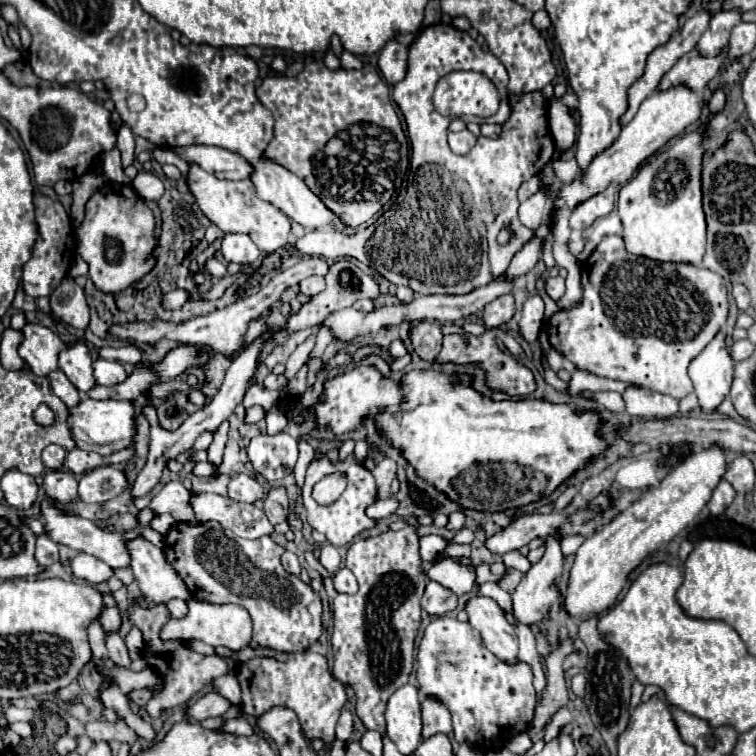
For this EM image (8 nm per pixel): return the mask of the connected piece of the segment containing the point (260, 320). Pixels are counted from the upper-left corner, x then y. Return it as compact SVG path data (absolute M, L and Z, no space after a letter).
M265 311L258 318L251 322L247 334L245 336L245 346L249 345L252 341L254 341L258 336L262 334L268 316L268 311Z

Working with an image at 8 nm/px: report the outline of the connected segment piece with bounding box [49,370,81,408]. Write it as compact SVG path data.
M55 370L49 374L49 384L53 394L57 394L67 408L75 408L81 402L81 396L77 392L77 388L67 380L67 376L61 370Z

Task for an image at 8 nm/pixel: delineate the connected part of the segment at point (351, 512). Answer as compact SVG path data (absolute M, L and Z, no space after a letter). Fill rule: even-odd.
M317 456L317 460L313 460L307 468L307 476L305 476L305 484L301 488L301 494L303 494L303 504L305 504L305 510L307 510L307 522L311 524L311 528L323 532L327 536L327 542L331 542L333 546L343 546L347 542L351 542L357 534L361 534L365 528L371 528L375 524L375 520L367 518L365 514L365 508L369 504L375 502L375 494L377 494L377 486L375 486L375 480L373 480L373 474L355 462L353 456L347 458L347 462L337 462L337 464L331 464L325 456ZM333 472L343 472L347 476L347 488L345 492L341 494L341 498L331 504L331 506L319 506L313 498L311 498L311 488L315 482L319 482L323 476L327 474L333 474Z

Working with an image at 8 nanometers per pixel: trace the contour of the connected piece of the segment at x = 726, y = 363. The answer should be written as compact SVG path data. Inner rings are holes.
M719 332L689 366L689 376L705 414L711 414L729 396L733 382L735 362L725 338L727 334Z

